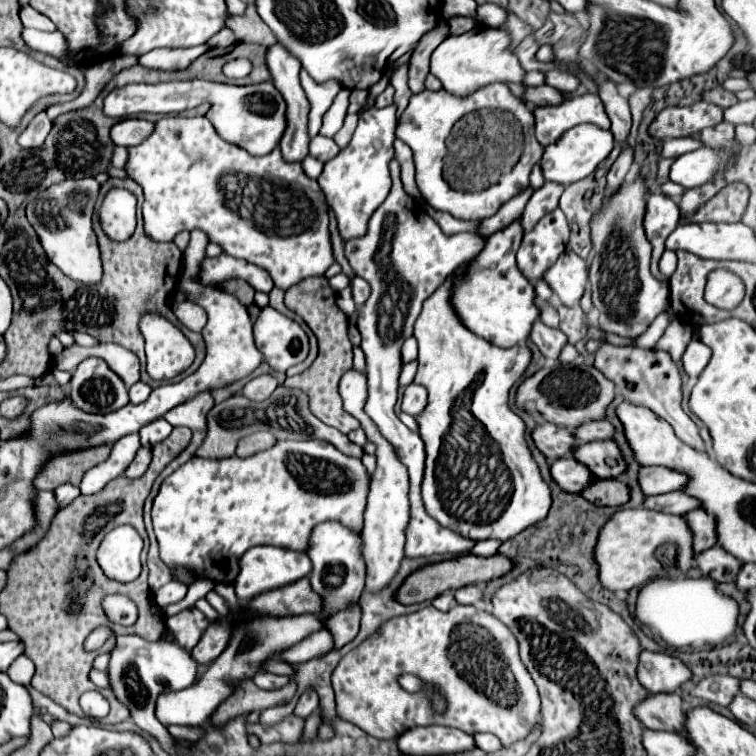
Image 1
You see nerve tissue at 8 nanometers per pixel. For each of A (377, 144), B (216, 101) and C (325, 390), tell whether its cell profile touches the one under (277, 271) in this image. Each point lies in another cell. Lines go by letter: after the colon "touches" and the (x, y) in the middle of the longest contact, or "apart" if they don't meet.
A: touches (323, 193)
B: touches (234, 143)
C: touches (304, 278)

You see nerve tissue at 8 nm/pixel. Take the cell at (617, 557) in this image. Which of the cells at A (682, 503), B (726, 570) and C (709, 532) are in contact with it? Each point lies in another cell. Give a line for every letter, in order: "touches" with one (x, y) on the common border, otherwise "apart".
A: touches (663, 512)
B: touches (694, 561)
C: touches (691, 532)

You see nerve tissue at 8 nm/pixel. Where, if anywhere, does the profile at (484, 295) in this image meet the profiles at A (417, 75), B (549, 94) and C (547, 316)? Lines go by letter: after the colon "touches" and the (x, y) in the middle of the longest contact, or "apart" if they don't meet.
A: apart
B: apart
C: touches (538, 311)

